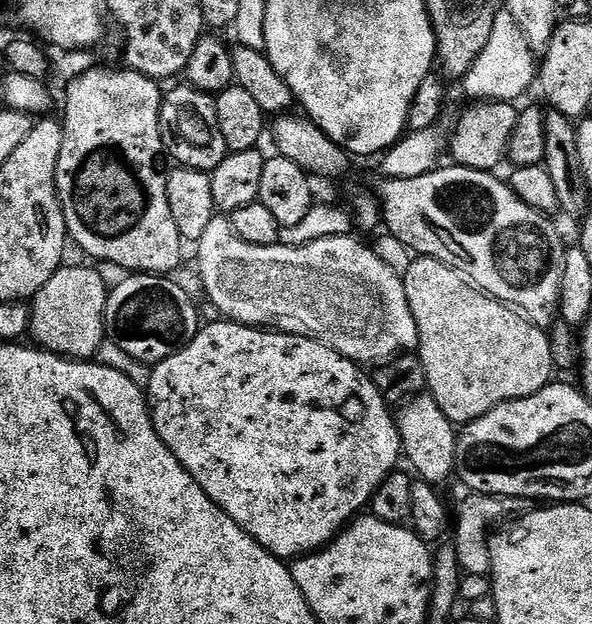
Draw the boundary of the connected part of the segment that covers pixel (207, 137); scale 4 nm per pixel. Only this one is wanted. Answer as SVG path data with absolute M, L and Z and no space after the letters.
M181 83L177 89L163 94L160 103L160 138L164 144L164 153L176 160L177 166L185 169L201 169L211 174L229 154L226 139L222 139L222 130L218 127L216 102L211 96Z

